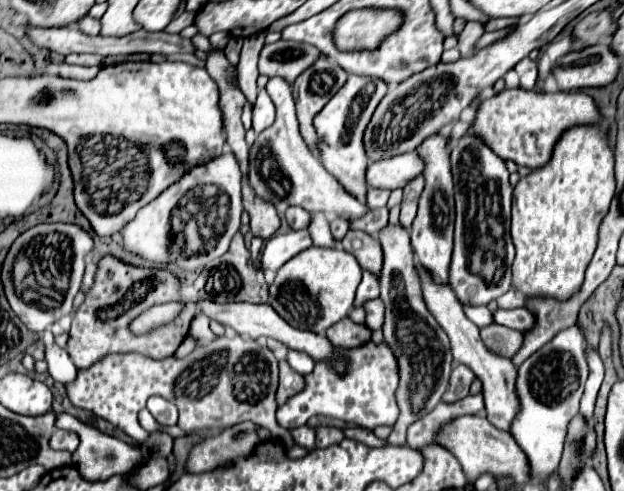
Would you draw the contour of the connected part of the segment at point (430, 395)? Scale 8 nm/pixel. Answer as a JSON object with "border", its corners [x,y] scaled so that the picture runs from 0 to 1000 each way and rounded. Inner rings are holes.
{"border":[[[619,458],[609,466],[606,487],[615,511],[615,544],[609,564],[609,609],[619,617],[619,654],[615,654],[615,690],[638,735],[641,784],[635,796],[635,817],[641,829],[641,849],[628,870],[622,890],[625,902],[647,902],[651,874],[683,845],[705,821],[721,756],[724,756],[724,715],[718,707],[718,682],[712,670],[692,650],[686,625],[679,625],[679,609],[673,601],[673,560],[667,560],[667,527],[654,487],[654,470],[641,458]]]}

